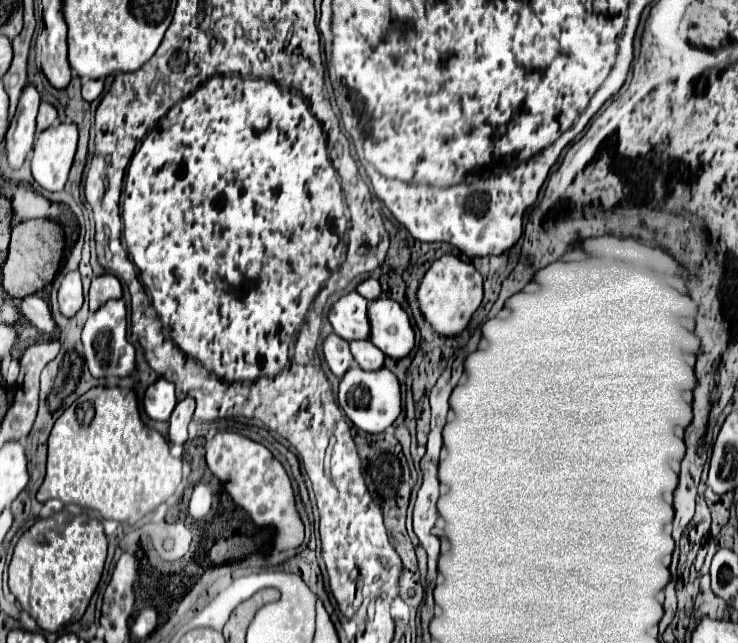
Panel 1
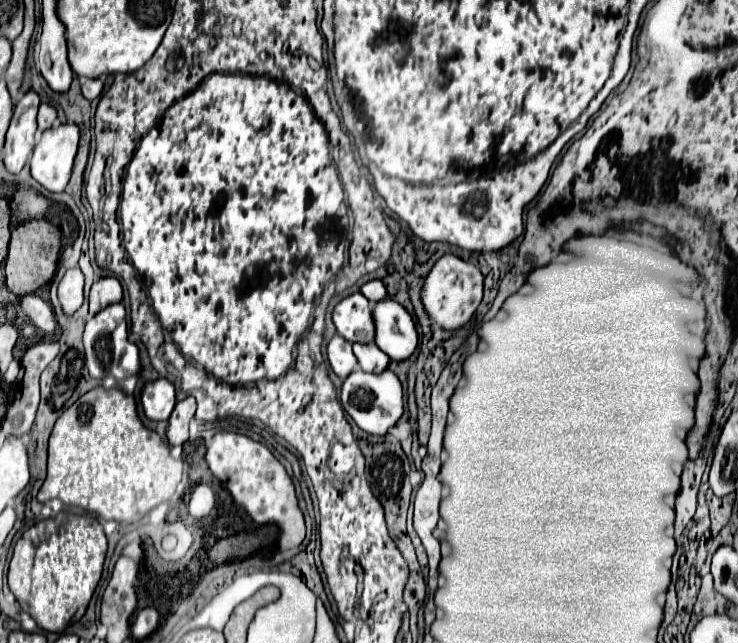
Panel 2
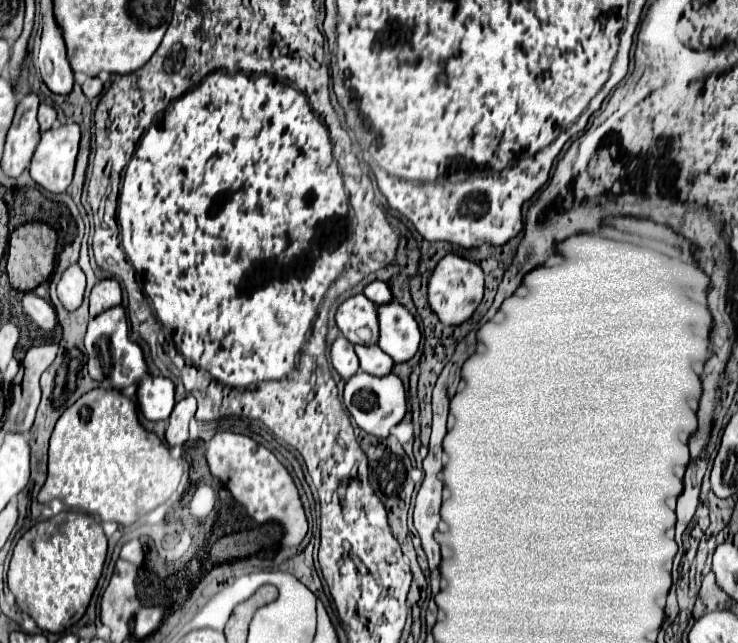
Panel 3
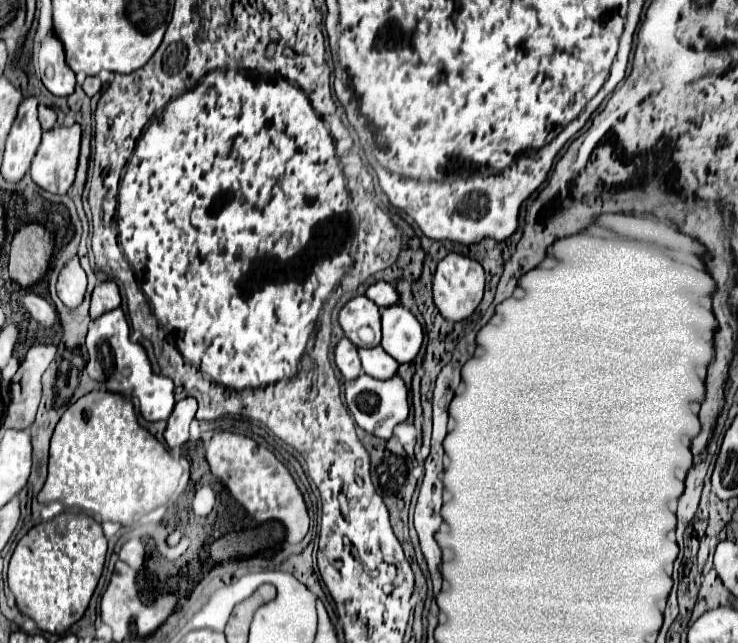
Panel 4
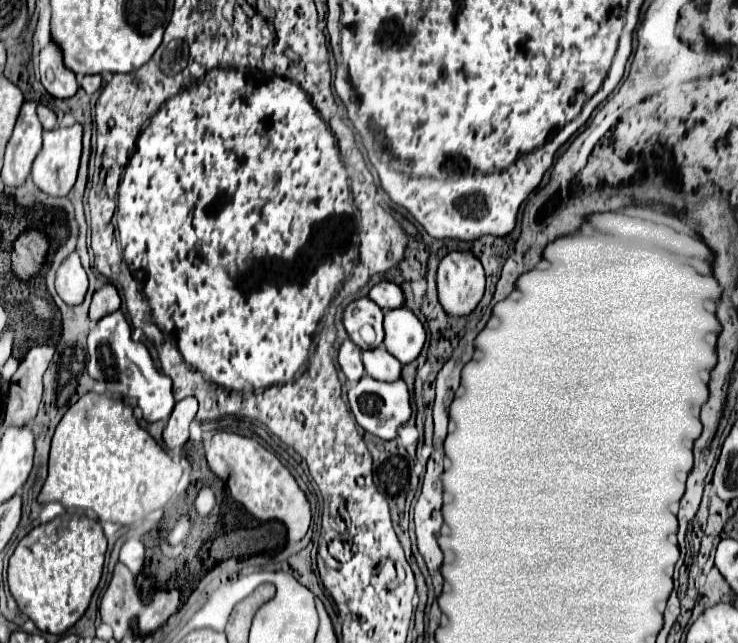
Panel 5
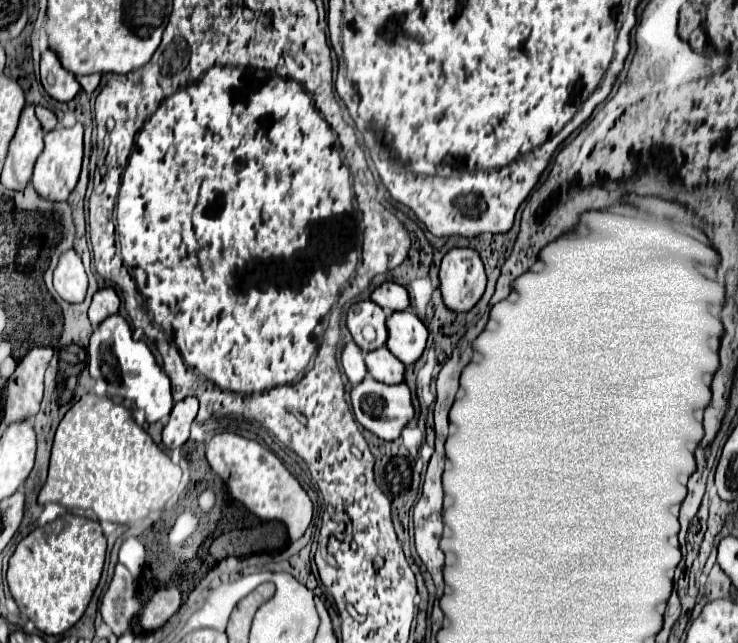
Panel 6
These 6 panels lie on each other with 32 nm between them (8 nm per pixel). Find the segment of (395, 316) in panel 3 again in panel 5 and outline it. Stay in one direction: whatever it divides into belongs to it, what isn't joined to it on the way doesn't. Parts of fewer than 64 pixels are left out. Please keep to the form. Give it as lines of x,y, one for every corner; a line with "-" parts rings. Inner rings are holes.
408,308
384,312
384,348
400,362
410,364
418,358
426,342
422,322

